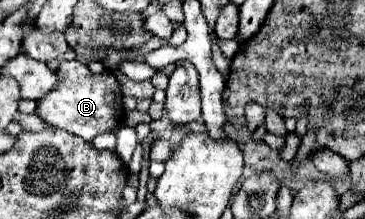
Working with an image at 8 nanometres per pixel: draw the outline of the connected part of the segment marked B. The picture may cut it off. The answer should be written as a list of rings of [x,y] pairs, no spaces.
[[[61,61],[61,65],[57,67],[57,77],[57,87],[37,101],[37,115],[47,125],[65,129],[73,135],[83,137],[85,141],[93,141],[93,137],[97,137],[99,133],[117,129],[123,117],[123,97],[119,83],[115,75],[111,75],[111,71],[95,75],[81,61]]]

